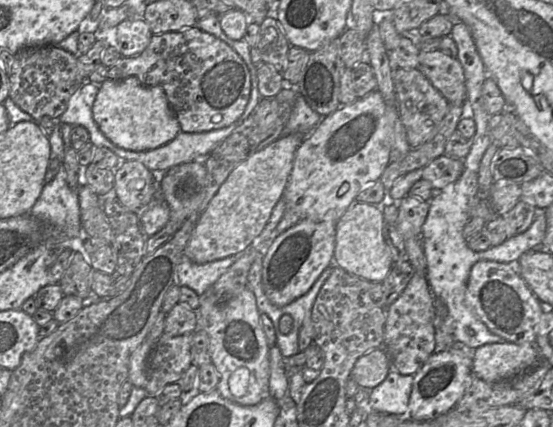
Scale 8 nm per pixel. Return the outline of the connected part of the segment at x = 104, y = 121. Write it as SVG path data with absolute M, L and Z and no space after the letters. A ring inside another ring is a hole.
M136 77L106 79L100 86L92 113L101 132L120 148L138 151L156 149L172 141L181 131L164 89L144 85Z

